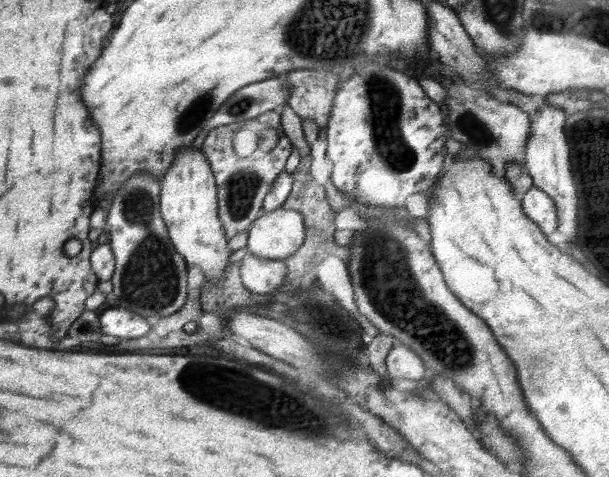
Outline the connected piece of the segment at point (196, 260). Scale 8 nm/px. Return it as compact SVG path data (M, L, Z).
M188 145L180 151L176 151L176 157L172 159L172 166L168 167L168 171L166 171L160 183L160 212L176 252L184 257L188 269L192 266L200 267L205 275L206 282L211 284L223 282L221 276L230 264L228 260L232 252L228 248L228 240L224 236L226 230L224 230L220 218L218 218L217 186L210 163L206 161L206 155L193 145Z

